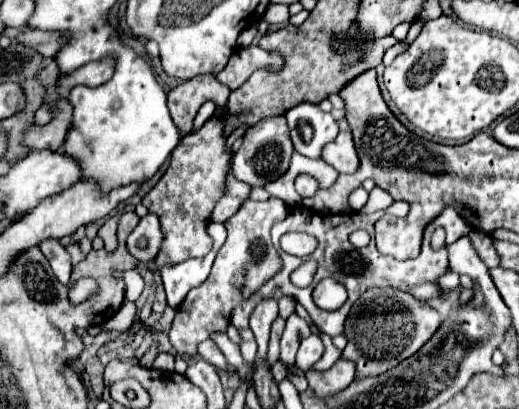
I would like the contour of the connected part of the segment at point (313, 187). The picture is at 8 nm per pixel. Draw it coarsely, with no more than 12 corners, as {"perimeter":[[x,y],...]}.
{"perimeter":[[299,174],[295,188],[301,198],[311,198],[317,192],[313,176]]}

